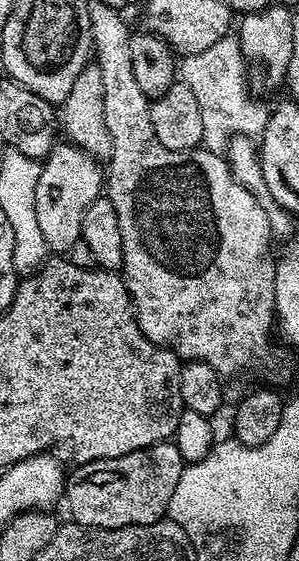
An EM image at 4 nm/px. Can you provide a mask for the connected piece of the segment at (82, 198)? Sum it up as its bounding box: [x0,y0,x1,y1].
[36,143,104,255]

